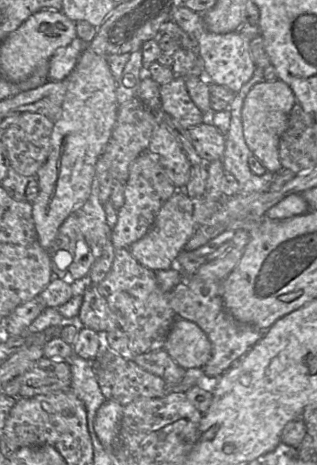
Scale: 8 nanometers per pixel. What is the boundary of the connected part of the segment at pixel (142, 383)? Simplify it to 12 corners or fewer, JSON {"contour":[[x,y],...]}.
{"contour":[[104,346],[93,362],[106,400],[162,398],[175,385]]}

